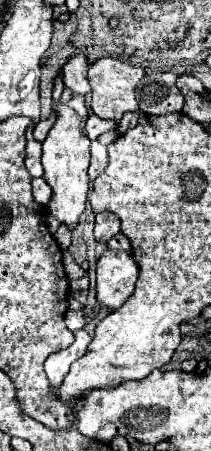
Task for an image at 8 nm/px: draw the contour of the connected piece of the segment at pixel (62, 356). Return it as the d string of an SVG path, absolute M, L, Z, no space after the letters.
M81 328L81 330L75 332L75 342L69 348L51 354L45 360L45 372L47 372L47 378L51 382L51 388L59 388L59 384L63 382L63 376L67 374L71 362L75 362L77 358L81 358L85 354L89 342L91 342L91 336L87 334L87 330Z

